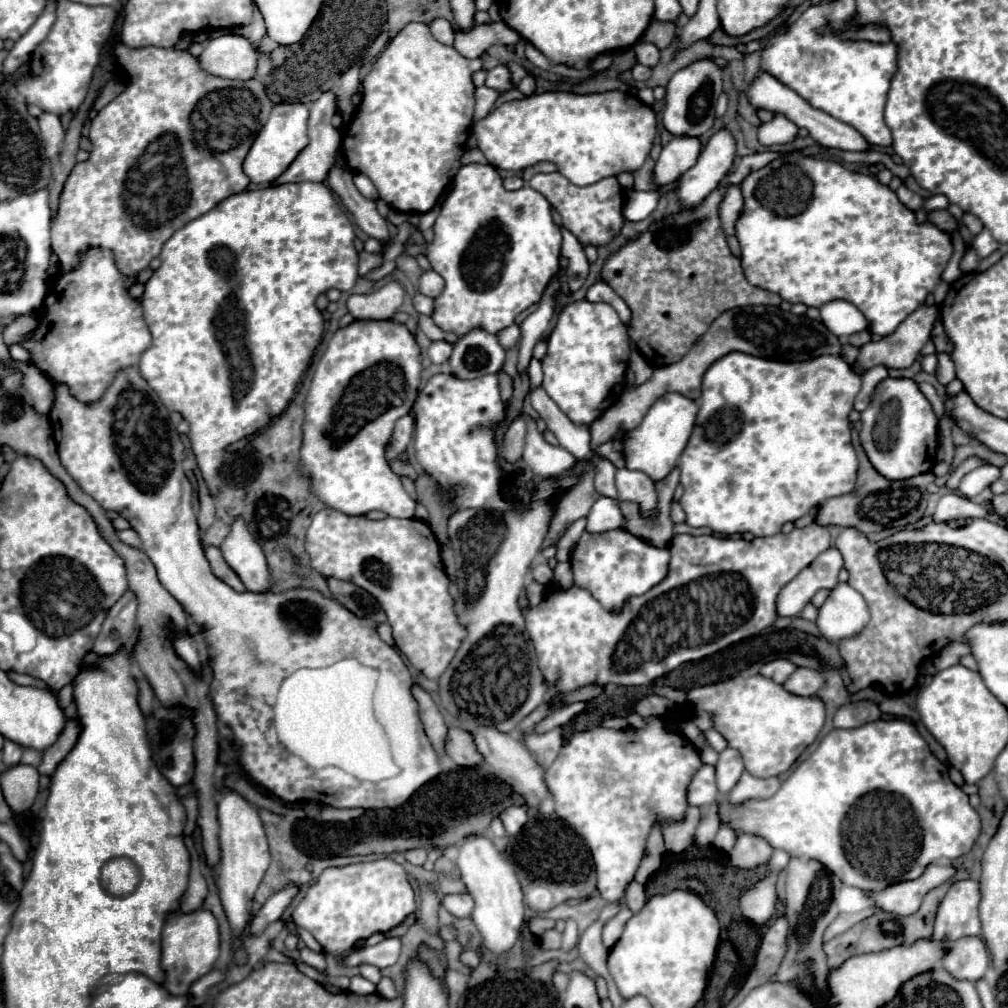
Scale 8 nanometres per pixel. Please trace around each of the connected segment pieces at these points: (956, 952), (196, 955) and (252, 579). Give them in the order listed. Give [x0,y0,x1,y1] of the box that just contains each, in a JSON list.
[[941,937,989,981],[161,909,219,995],[219,519,273,595]]

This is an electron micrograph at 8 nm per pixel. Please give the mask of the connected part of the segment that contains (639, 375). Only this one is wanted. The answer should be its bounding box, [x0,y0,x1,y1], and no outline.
[629,349,653,385]

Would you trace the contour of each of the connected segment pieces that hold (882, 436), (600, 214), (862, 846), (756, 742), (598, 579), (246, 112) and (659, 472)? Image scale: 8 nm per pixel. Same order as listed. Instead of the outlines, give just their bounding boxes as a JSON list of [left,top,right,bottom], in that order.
[[861,379,937,481],[529,173,623,245],[719,719,981,889],[687,675,825,777],[571,529,669,611],[51,43,273,285],[623,393,699,483]]

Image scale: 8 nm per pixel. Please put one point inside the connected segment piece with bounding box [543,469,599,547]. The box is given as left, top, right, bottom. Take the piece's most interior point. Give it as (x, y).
(575, 504)

